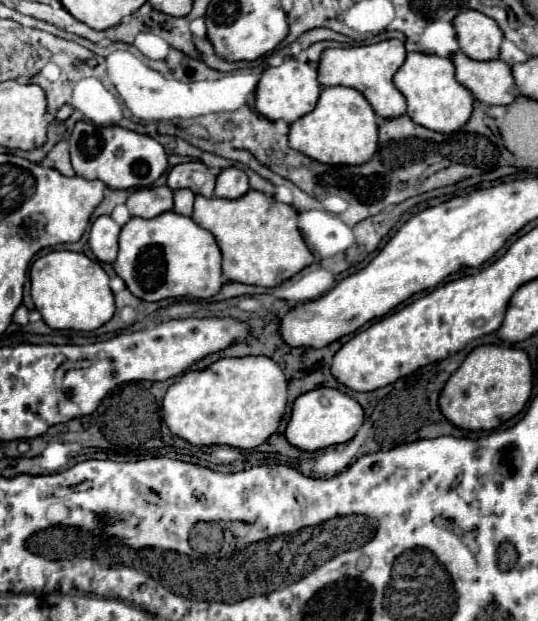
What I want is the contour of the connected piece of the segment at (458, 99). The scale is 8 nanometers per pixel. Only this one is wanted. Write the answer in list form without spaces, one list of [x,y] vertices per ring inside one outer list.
[[[408,52],[406,62],[394,74],[394,84],[406,96],[408,116],[428,130],[442,134],[456,132],[466,126],[466,122],[474,112],[474,96],[466,86],[462,86],[454,78],[454,62],[450,58],[440,58],[422,52]]]

